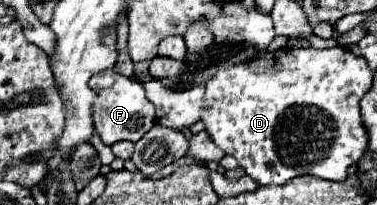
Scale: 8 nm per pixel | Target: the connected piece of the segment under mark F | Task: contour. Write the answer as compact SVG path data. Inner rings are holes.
M116 75L110 87L98 89L98 99L94 101L94 127L106 145L112 145L114 141L122 139L138 141L146 131L152 129L154 123L156 123L154 105L146 99L144 85L140 81Z

